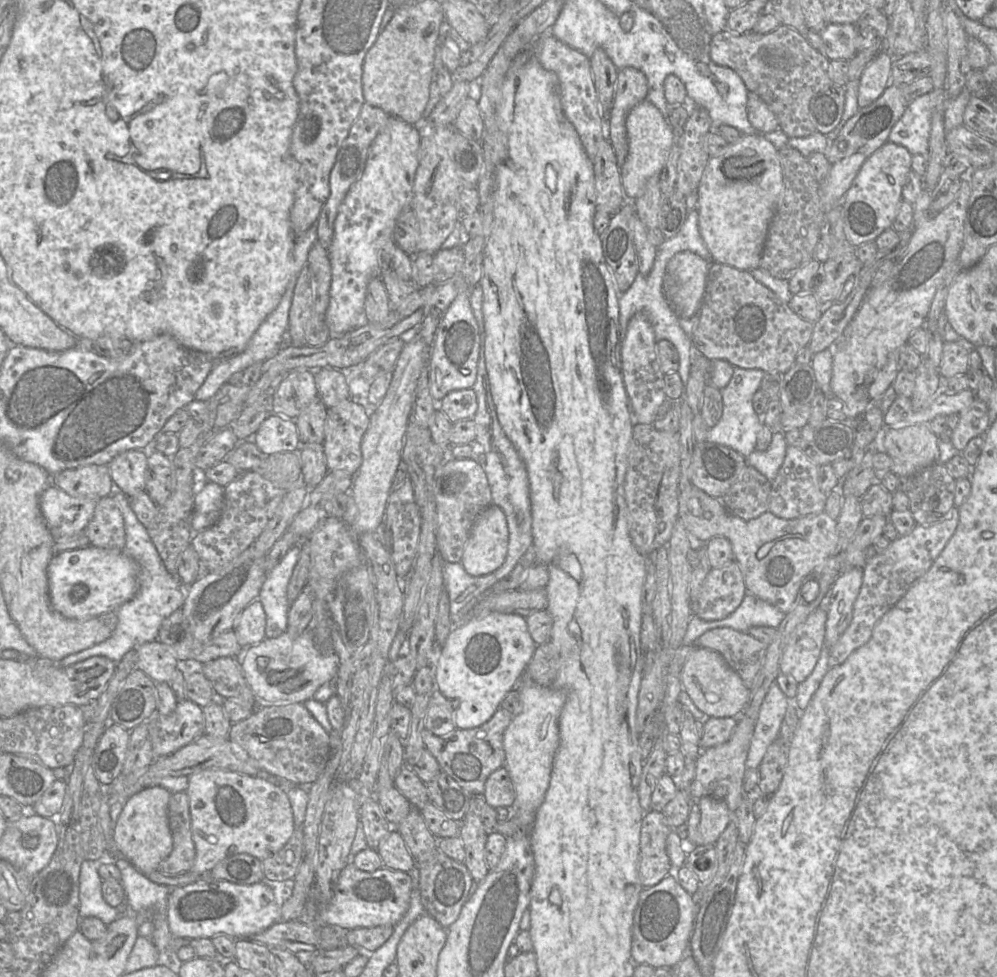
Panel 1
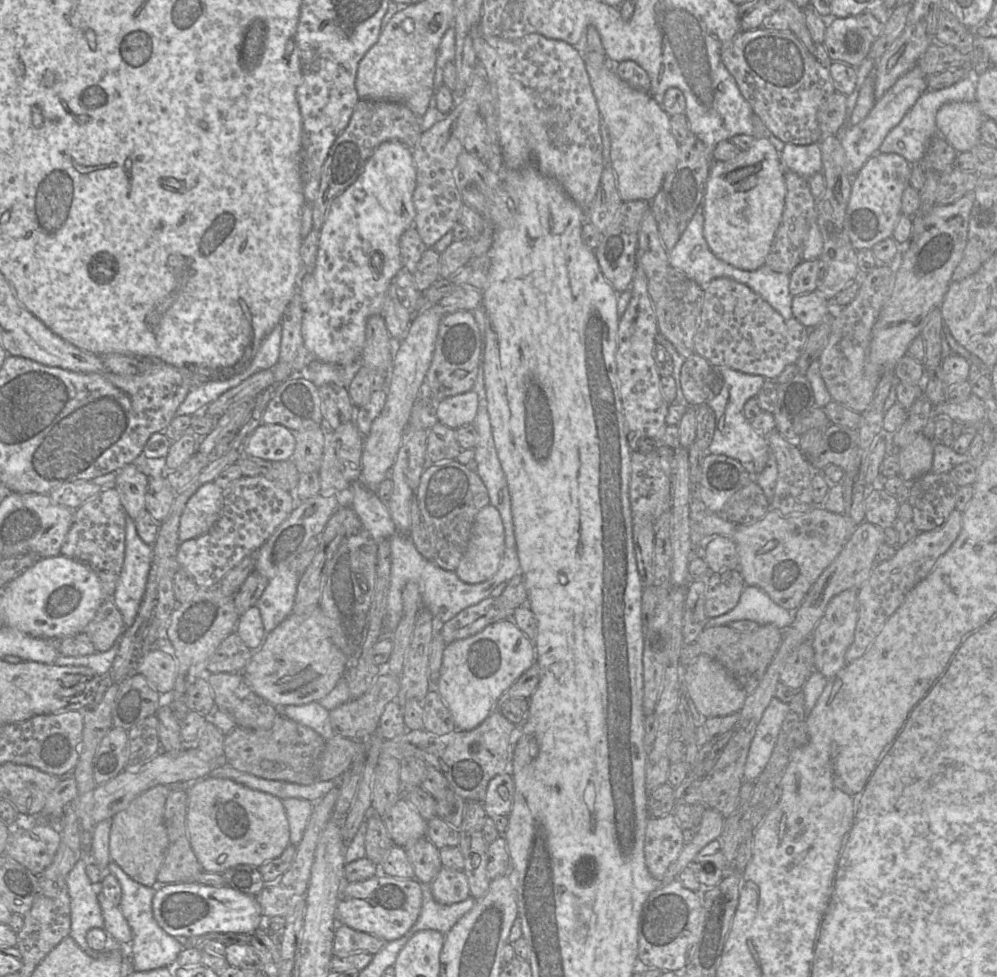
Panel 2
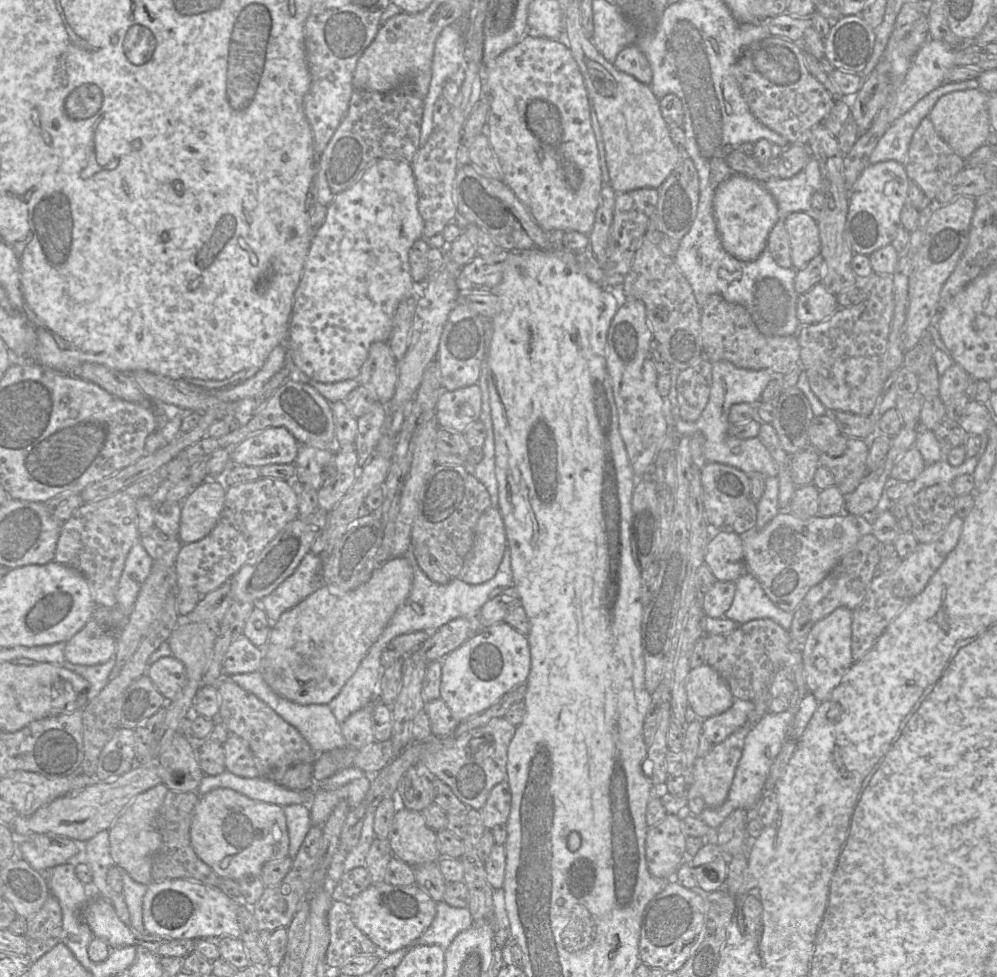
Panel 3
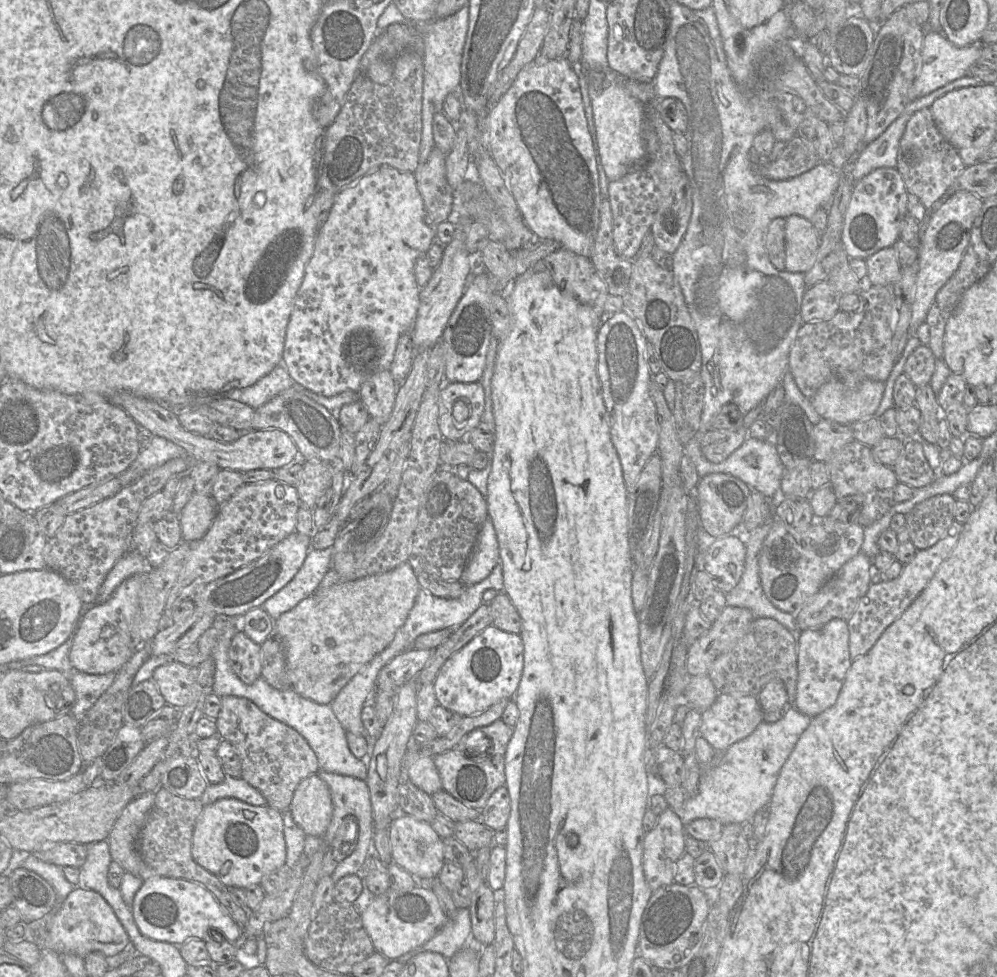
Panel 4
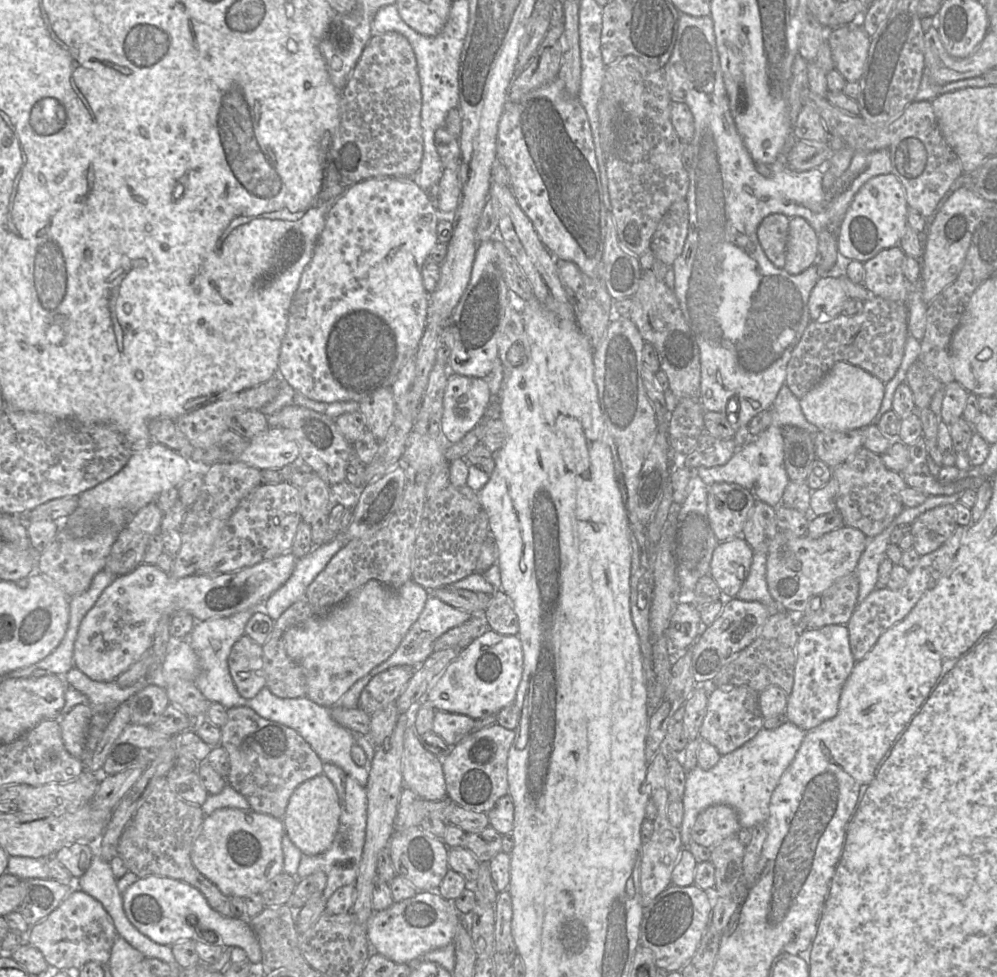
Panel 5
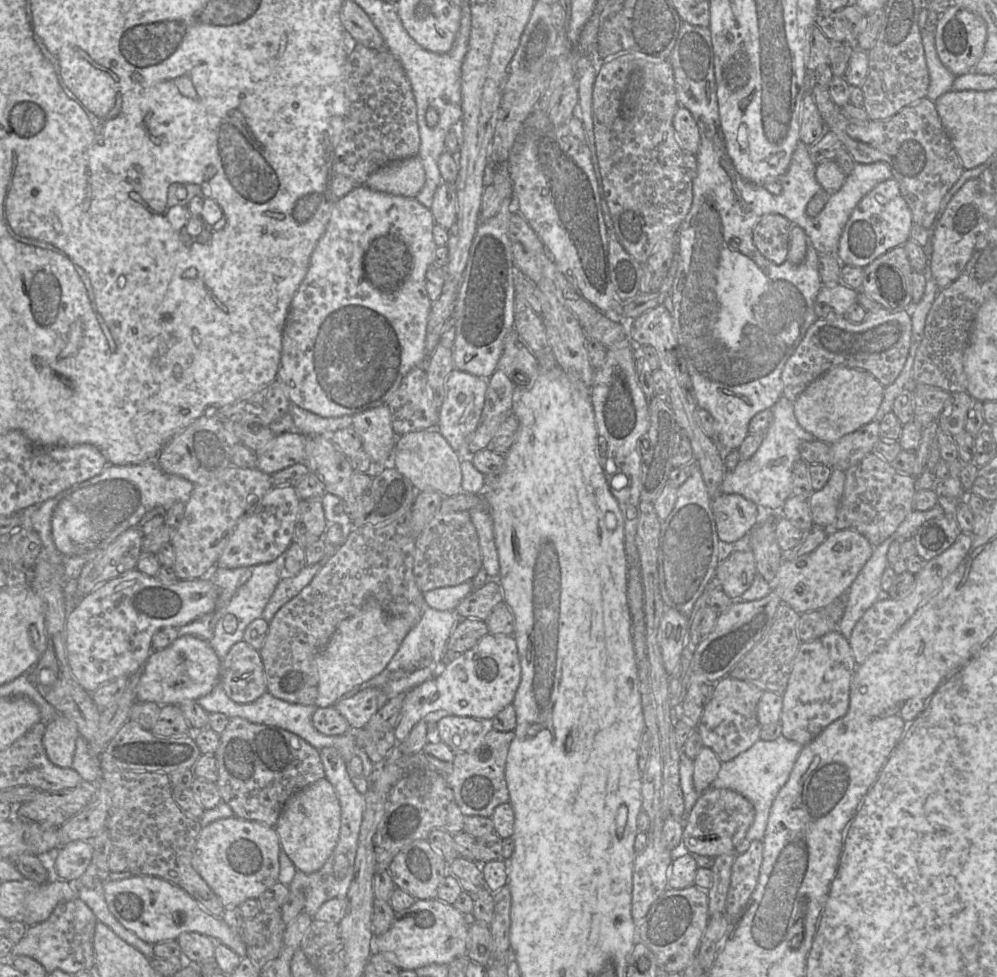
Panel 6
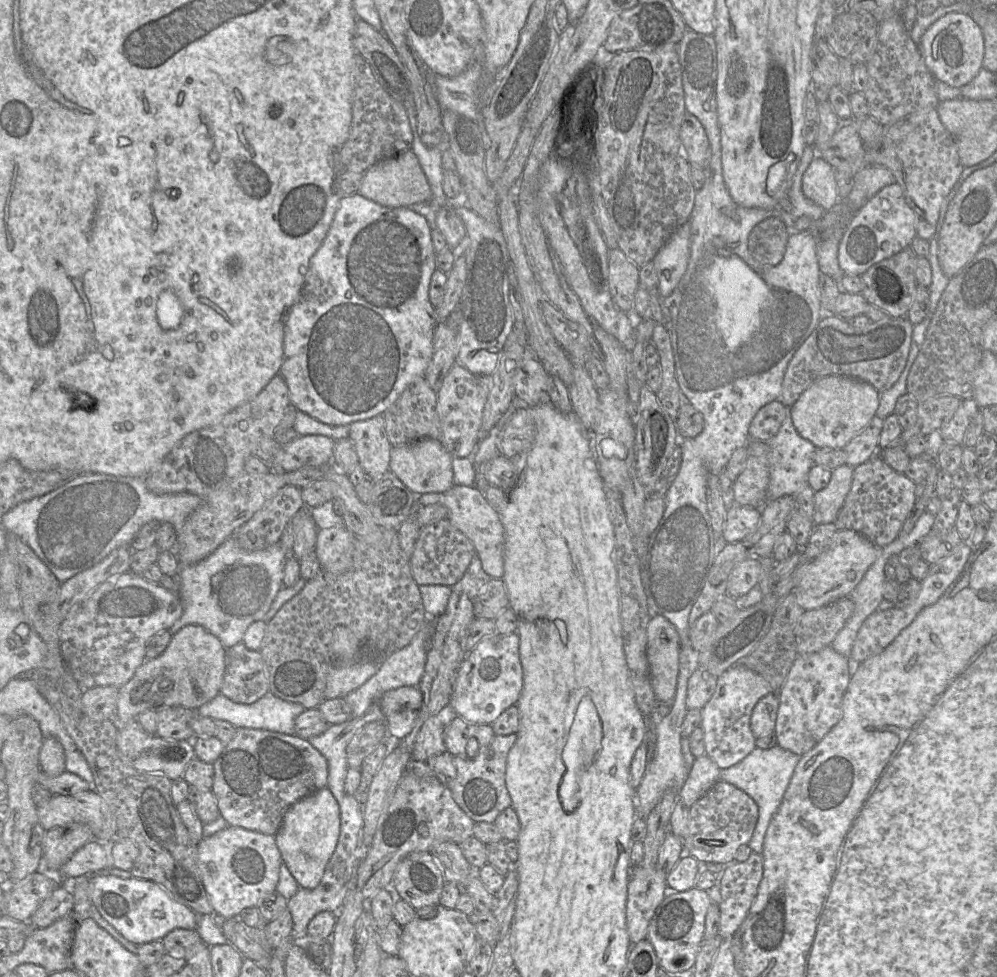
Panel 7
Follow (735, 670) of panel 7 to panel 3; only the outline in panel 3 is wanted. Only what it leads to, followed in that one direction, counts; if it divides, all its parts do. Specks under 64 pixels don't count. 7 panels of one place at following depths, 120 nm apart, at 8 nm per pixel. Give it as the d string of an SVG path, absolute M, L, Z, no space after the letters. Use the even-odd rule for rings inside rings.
M735 698L731 707L723 713L700 719L702 734L713 745L719 744L747 723L753 709L753 701Z

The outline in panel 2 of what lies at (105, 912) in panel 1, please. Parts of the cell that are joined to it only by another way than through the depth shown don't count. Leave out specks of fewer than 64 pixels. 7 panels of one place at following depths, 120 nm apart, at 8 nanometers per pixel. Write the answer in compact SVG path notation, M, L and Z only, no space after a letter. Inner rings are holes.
M82 854L66 878L71 907L71 929L69 936L89 956L97 958L101 951L90 948L86 934L91 928L104 929L104 920L97 897L97 888L86 874L86 865L93 857Z

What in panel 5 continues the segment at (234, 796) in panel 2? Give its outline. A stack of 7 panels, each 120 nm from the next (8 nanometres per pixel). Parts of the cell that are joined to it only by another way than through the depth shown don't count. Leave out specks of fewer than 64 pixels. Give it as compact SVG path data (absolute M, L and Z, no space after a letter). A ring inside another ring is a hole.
M221 808L204 817L191 850L195 868L227 897L245 898L261 893L263 887L283 871L281 819L251 809Z

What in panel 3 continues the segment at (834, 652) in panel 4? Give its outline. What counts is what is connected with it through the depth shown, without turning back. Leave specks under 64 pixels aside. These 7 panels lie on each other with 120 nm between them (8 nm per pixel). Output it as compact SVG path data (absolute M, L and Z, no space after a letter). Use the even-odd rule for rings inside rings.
M839 607L819 620L809 631L801 647L804 677L808 691L822 702L839 685L843 676L853 664L852 649L852 611Z

